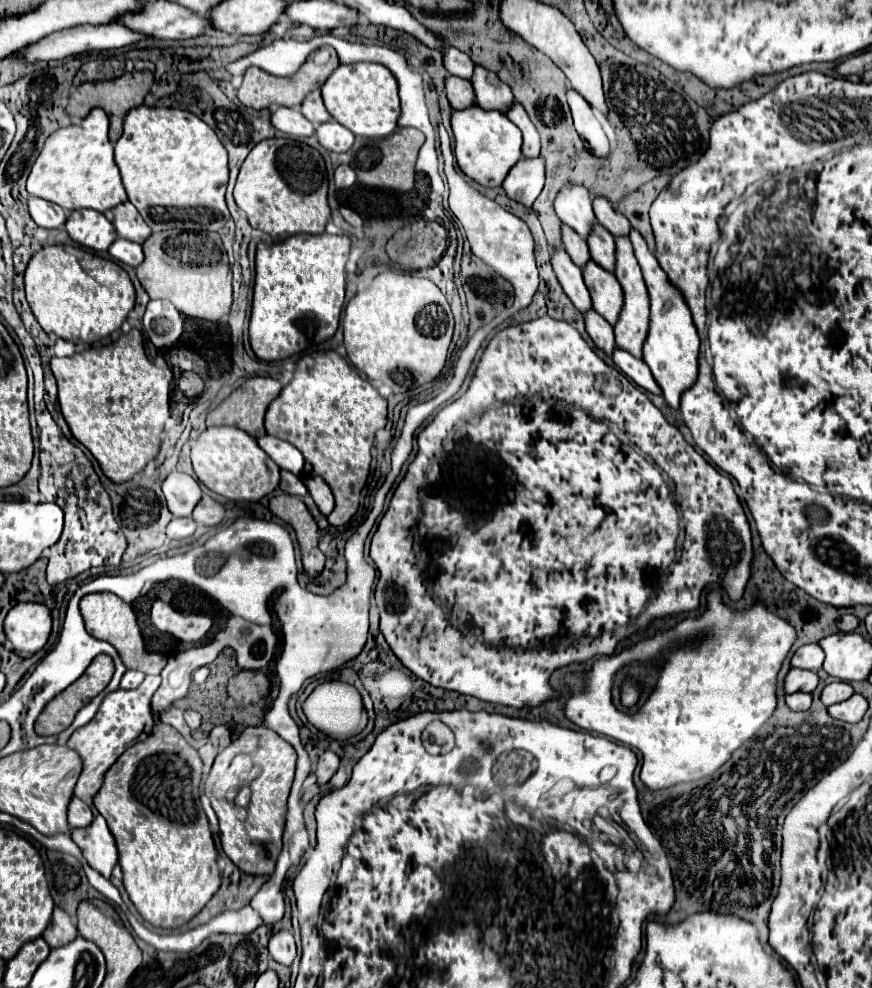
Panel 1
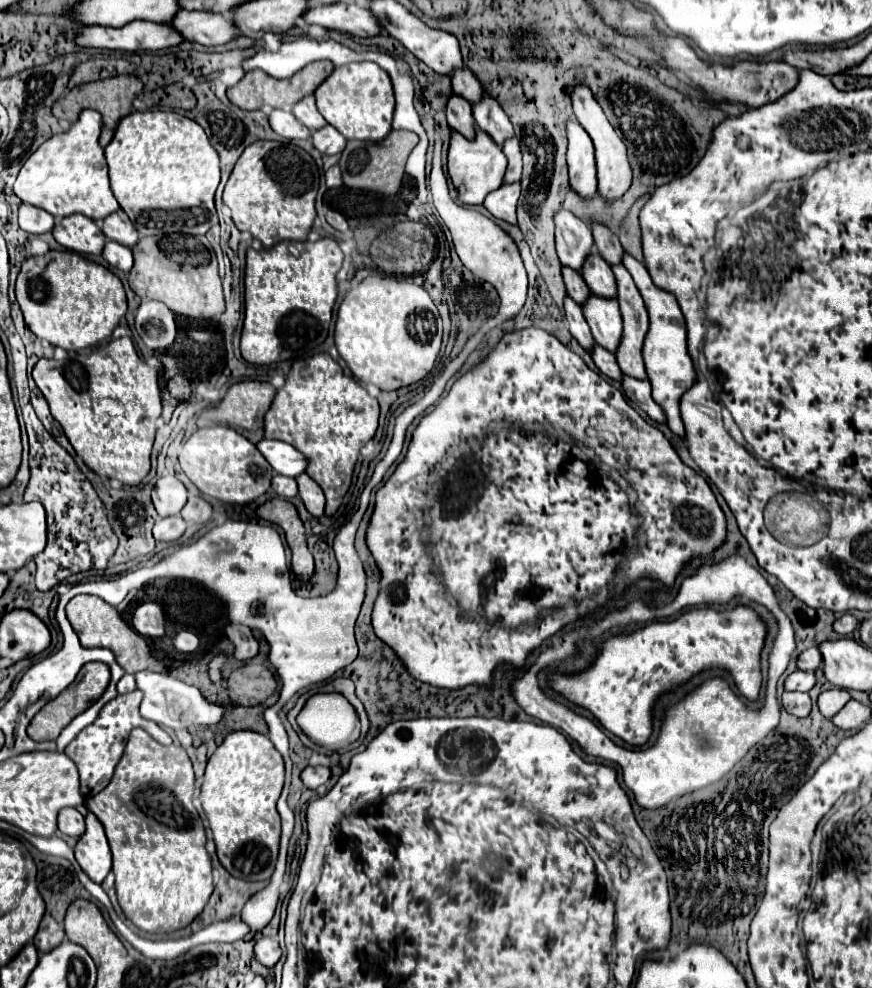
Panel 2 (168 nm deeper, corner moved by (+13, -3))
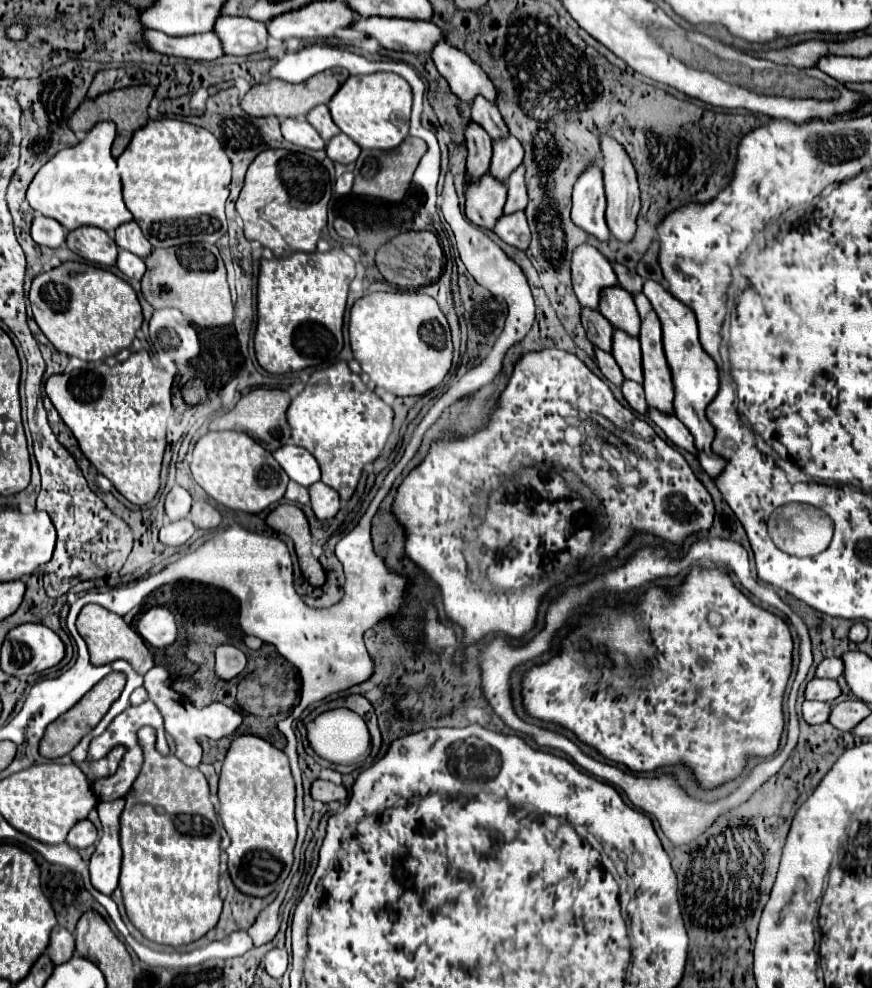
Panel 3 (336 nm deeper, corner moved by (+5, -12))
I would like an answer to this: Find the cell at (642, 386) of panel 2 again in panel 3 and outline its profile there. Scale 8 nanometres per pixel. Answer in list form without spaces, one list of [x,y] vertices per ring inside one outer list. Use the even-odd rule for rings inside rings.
[[[652,410],[648,412],[650,420],[662,428],[662,432],[680,448],[692,452],[696,456],[696,446],[694,446],[694,440],[692,440],[692,434],[688,432],[688,428],[674,416],[666,416],[666,414],[660,414],[658,410]]]

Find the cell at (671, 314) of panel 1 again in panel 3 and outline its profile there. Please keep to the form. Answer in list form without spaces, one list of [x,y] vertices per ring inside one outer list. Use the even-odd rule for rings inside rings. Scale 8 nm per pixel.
[[[646,280],[644,282],[644,294],[652,302],[652,306],[654,306],[656,314],[660,318],[660,324],[662,324],[664,352],[666,352],[666,360],[668,360],[670,370],[672,370],[674,392],[676,392],[676,396],[674,396],[676,418],[694,436],[694,442],[696,442],[696,448],[698,448],[698,460],[700,460],[704,472],[714,480],[726,468],[726,458],[722,458],[720,454],[712,452],[712,442],[714,442],[716,430],[714,430],[714,426],[706,418],[706,406],[718,394],[718,386],[720,386],[718,366],[712,360],[712,356],[708,356],[704,352],[704,348],[702,348],[702,344],[698,340],[696,316],[694,316],[694,312],[686,304],[676,300],[662,284],[658,284],[654,280]]]

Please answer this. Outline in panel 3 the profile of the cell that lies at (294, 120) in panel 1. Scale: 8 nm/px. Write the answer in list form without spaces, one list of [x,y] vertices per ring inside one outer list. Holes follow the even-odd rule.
[[[286,118],[282,122],[282,136],[292,144],[310,150],[322,150],[326,146],[316,128],[312,128],[304,118]]]

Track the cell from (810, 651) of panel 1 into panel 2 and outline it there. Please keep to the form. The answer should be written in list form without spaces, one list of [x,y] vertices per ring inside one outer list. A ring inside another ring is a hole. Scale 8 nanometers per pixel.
[[[816,647],[808,649],[808,651],[802,651],[798,655],[798,661],[796,661],[796,667],[802,669],[802,671],[816,671],[822,663],[822,657],[820,657],[820,651]]]

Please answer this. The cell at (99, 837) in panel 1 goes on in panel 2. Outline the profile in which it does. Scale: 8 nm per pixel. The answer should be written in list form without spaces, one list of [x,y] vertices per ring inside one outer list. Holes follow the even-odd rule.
[[[92,813],[86,815],[86,831],[76,841],[74,855],[82,871],[94,883],[102,883],[112,869],[112,855],[110,855],[110,847],[108,847],[102,823]]]

